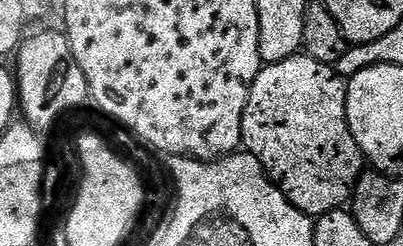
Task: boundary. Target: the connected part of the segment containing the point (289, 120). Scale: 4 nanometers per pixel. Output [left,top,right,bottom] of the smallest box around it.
[242,52,366,216]

